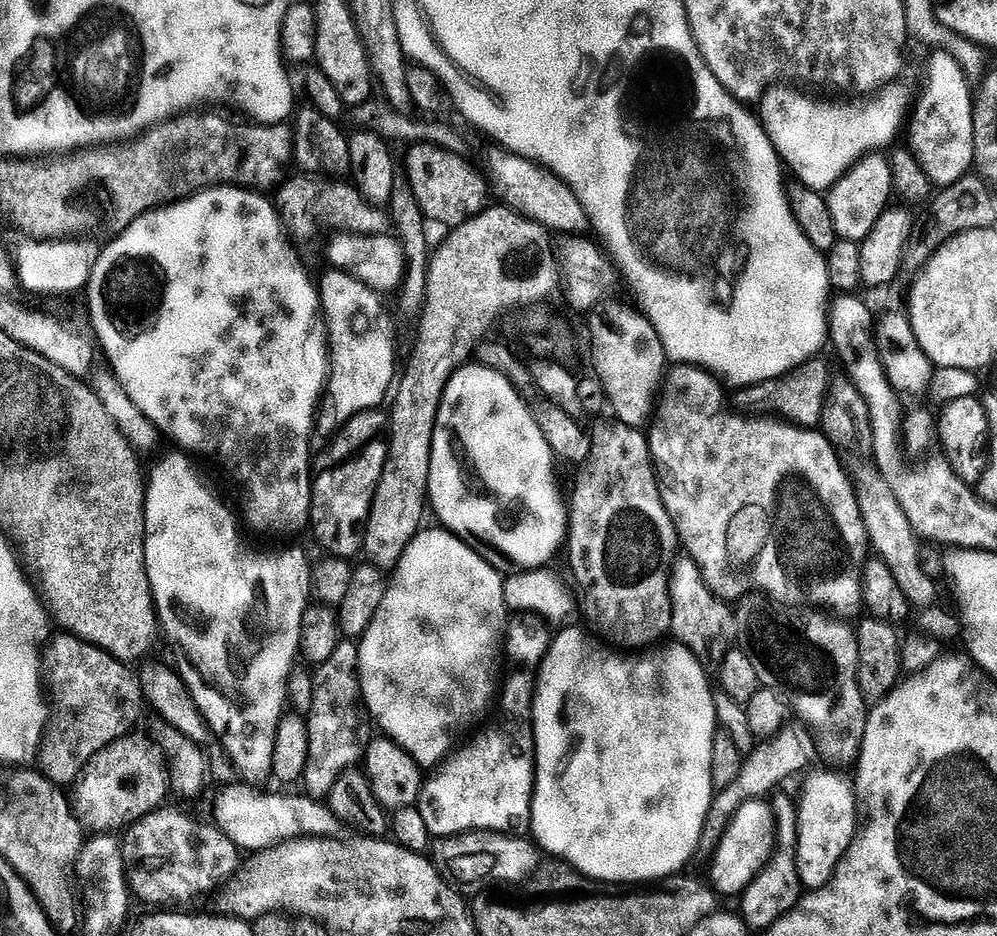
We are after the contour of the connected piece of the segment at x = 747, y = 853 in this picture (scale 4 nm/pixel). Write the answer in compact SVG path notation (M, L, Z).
M767 799L747 800L735 812L736 817L729 822L728 829L716 848L716 857L712 860L711 887L721 897L734 895L740 887L740 891L745 887L746 882L755 879L771 859L777 842L776 816L773 805Z

